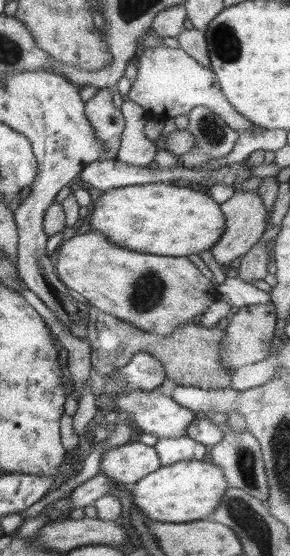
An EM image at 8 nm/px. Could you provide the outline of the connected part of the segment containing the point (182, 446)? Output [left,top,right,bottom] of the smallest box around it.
[154,435,209,467]

